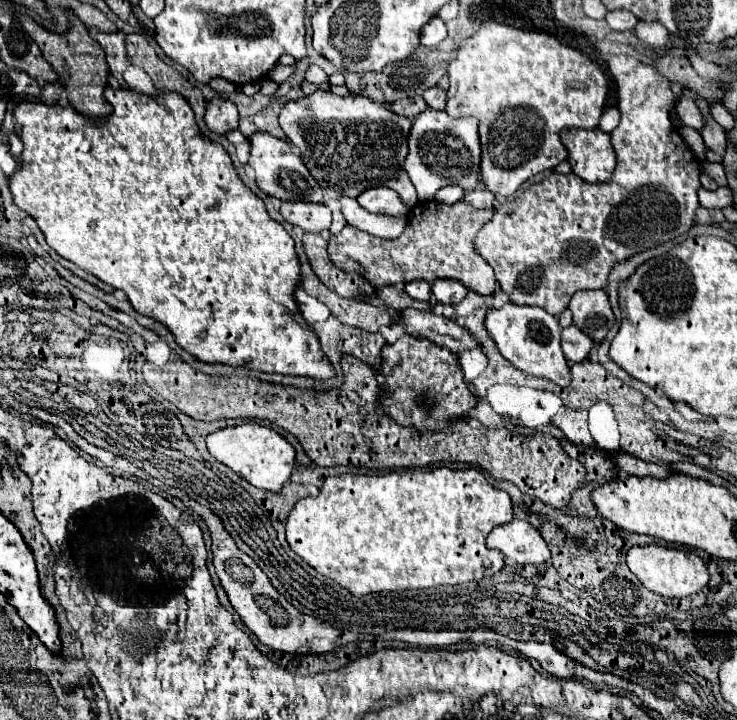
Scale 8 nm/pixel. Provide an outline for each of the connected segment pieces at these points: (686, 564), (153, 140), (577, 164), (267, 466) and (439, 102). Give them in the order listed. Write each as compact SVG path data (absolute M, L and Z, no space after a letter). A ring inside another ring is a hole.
M642 545L642 547L632 547L626 555L626 563L630 571L640 579L640 583L664 597L688 597L702 587L706 587L710 575L706 563L694 553L694 551L678 551L678 549L668 549L660 545Z
M106 87L106 99L112 103L114 113L106 119L88 119L74 111L72 107L60 107L60 105L44 105L44 103L32 103L22 101L14 109L16 121L22 125L20 139L24 141L22 151L22 165L20 169L10 175L10 191L14 195L14 201L20 209L24 209L30 217L36 219L38 227L42 229L46 243L64 259L72 261L80 269L92 273L100 281L112 285L114 289L122 289L128 295L128 301L132 307L146 317L152 317L154 321L160 321L170 329L176 343L194 355L198 361L204 363L220 363L220 365L232 365L232 367L248 367L264 373L282 373L282 375L300 375L310 379L330 379L336 375L328 355L324 355L320 341L316 339L316 333L312 327L304 321L300 315L300 309L296 307L294 291L300 285L300 261L298 253L294 249L292 237L286 233L286 229L270 219L264 201L256 197L238 177L230 155L224 151L220 143L214 143L206 139L194 119L194 113L190 105L178 95L178 93L160 93L156 97L136 93L132 89L112 89Z
M568 127L562 133L562 143L568 149L572 173L588 183L608 181L616 167L616 153L610 135L600 129Z
M242 423L236 427L224 427L220 431L214 431L206 437L206 445L216 461L228 466L250 485L266 491L280 491L282 485L290 479L294 467L294 447L280 433L256 423Z
M430 87L424 91L424 99L428 103L430 109L438 109L444 111L446 107L446 91L442 87Z

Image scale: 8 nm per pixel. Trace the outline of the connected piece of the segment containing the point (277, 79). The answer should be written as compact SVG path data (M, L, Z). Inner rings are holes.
M277 64L270 73L268 73L269 78L277 84L281 84L288 77L290 77L295 70L295 65L292 66L283 66Z

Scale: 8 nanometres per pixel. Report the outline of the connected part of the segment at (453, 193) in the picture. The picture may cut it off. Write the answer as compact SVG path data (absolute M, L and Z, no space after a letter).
M452 185L452 187L440 189L434 199L440 201L440 203L446 203L446 205L454 205L454 203L458 203L458 199L462 199L462 197L464 197L464 189L458 187L458 185Z

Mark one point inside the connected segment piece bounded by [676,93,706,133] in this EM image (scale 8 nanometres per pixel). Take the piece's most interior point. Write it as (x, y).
(687, 109)

